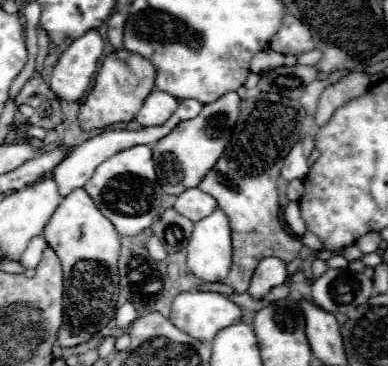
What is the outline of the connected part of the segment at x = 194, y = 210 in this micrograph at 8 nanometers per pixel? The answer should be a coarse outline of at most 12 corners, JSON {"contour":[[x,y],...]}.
{"contour":[[198,187],[176,197],[176,211],[192,221],[208,217],[216,199]]}

